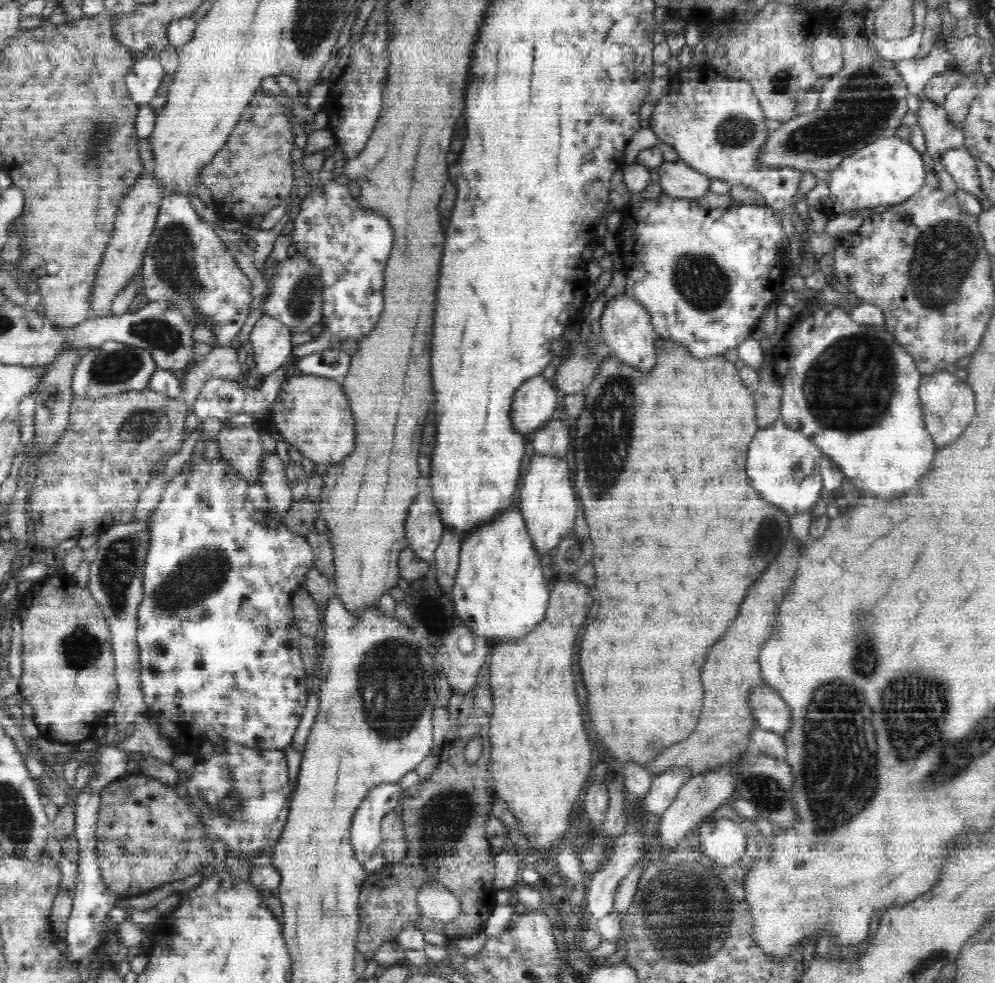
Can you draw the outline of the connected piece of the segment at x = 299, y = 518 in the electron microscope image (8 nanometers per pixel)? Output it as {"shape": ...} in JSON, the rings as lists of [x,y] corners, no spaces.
{"shape":[[[305,494],[300,502],[293,502],[285,517],[279,517],[280,522],[288,527],[294,534],[306,536],[314,530],[314,524],[320,516],[318,504],[308,499],[309,494]]]}

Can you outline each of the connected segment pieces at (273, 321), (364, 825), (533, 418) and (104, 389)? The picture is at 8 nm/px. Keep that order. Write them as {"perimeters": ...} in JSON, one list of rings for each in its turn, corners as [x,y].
{"perimeters":[[[[265,313],[253,326],[249,341],[255,369],[263,380],[290,362],[294,350],[292,335],[283,322]]],[[[382,782],[380,786],[372,786],[368,796],[360,802],[351,822],[351,844],[360,865],[379,850],[382,817],[392,812],[403,798],[404,791],[398,782]]],[[[542,376],[527,379],[514,395],[511,408],[512,427],[520,434],[536,432],[556,412],[558,392]]],[[[106,341],[102,346],[82,354],[74,369],[71,390],[73,397],[88,401],[116,397],[126,392],[141,392],[148,388],[156,364],[148,350],[132,347],[121,342]]]]}

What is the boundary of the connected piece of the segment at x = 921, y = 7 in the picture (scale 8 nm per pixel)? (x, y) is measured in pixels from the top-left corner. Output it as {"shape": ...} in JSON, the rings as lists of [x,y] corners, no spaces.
{"shape":[[[916,2],[913,5],[914,26],[912,32],[906,38],[884,39],[875,35],[873,27],[874,18],[870,16],[865,20],[865,33],[870,37],[872,44],[876,46],[877,53],[884,60],[898,60],[916,57],[922,50],[922,33],[924,30],[924,18],[926,15],[926,3]]]}

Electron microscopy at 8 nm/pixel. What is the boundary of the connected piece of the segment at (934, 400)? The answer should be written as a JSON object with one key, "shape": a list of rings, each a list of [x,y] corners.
{"shape":[[[939,371],[920,380],[919,399],[926,430],[932,435],[936,446],[952,444],[974,418],[974,392],[961,381],[960,375]]]}

